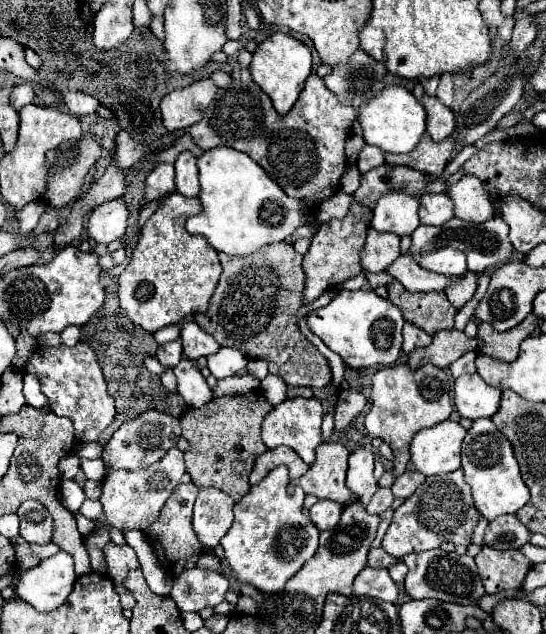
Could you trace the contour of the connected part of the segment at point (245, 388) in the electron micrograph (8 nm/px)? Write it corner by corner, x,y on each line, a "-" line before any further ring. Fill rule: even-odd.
249,374
245,376
233,376
233,378
225,378
225,380
217,380
217,386
213,388
213,396
227,396
227,394
237,394
237,392
249,392
259,388
261,382
253,380

